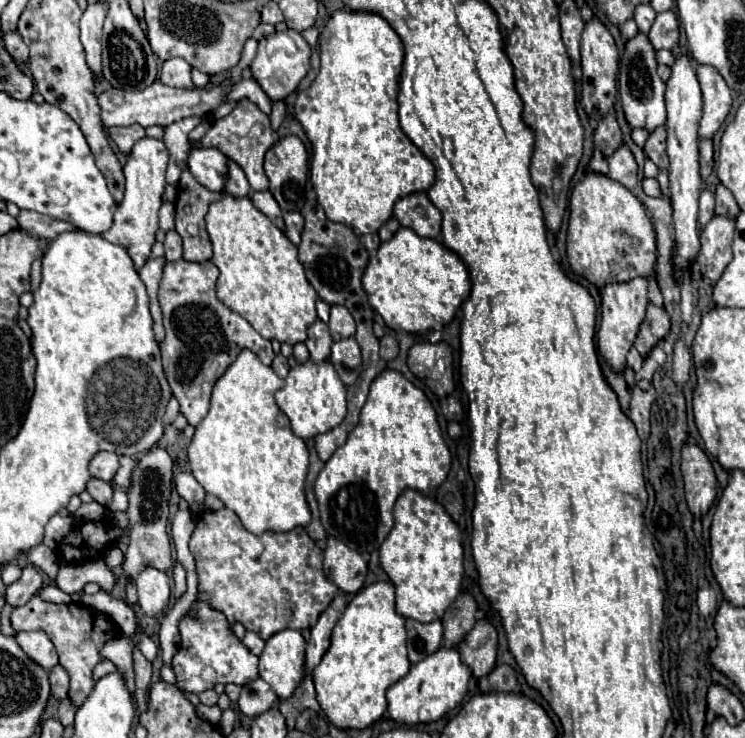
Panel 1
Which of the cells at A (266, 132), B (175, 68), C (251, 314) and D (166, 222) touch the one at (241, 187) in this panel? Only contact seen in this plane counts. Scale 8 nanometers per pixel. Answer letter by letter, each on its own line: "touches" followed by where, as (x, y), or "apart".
A: touches (243, 171)
B: apart
C: touches (234, 195)
D: apart

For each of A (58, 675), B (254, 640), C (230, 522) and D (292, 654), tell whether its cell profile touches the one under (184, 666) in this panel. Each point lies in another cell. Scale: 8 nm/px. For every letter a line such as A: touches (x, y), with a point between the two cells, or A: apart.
A: apart
B: touches (248, 649)
C: touches (217, 611)
D: touches (258, 666)

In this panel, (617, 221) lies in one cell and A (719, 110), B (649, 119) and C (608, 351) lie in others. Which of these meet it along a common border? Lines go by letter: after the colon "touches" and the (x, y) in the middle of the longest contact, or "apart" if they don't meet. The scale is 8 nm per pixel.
A: apart
B: apart
C: touches (625, 281)

